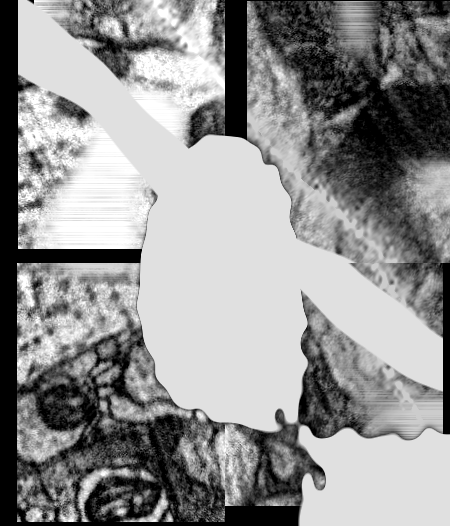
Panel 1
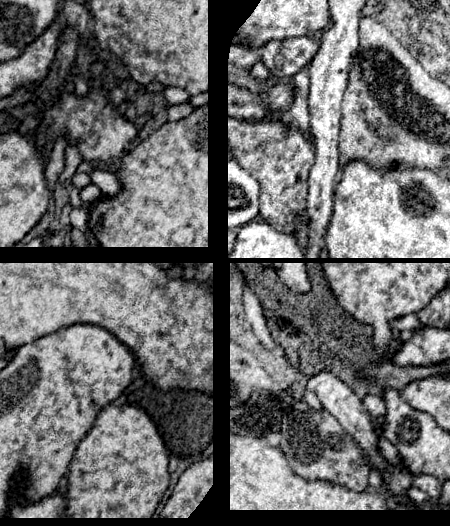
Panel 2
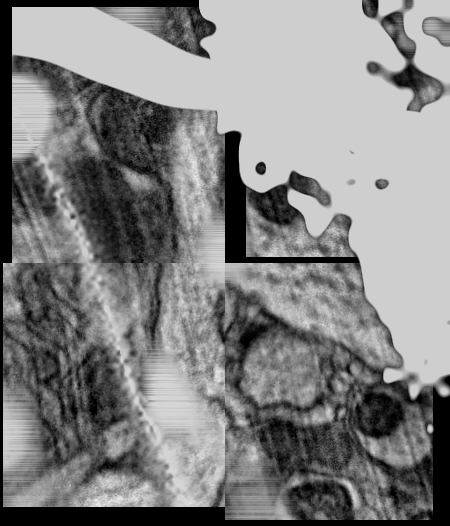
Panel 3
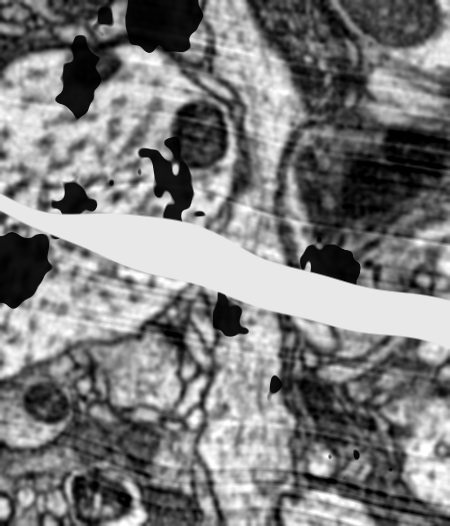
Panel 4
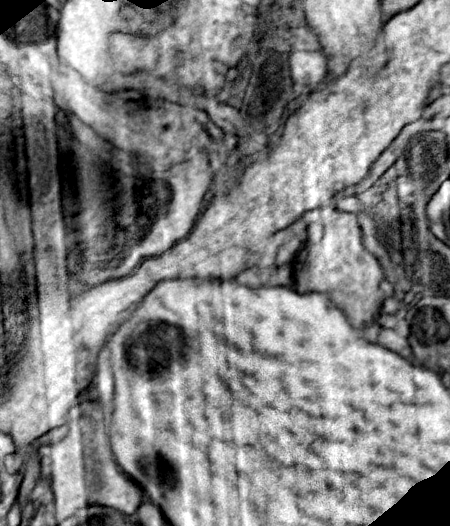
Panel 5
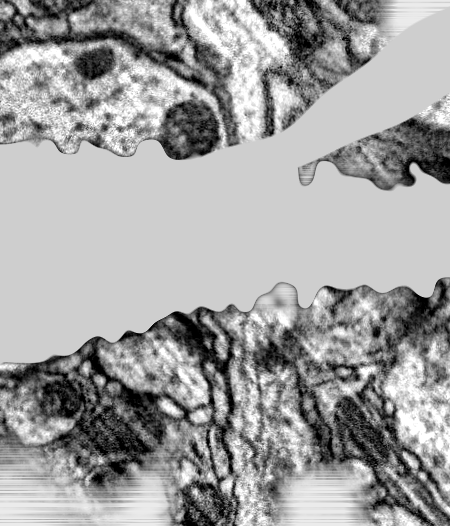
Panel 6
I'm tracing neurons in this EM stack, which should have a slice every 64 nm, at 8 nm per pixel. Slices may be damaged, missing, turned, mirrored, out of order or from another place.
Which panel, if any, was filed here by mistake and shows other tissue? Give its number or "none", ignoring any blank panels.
2

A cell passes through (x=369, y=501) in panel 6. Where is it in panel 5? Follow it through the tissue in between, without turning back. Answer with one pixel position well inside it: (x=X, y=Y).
(x=302, y=37)

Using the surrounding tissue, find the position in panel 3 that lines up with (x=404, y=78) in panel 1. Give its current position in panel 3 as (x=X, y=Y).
(x=81, y=148)

